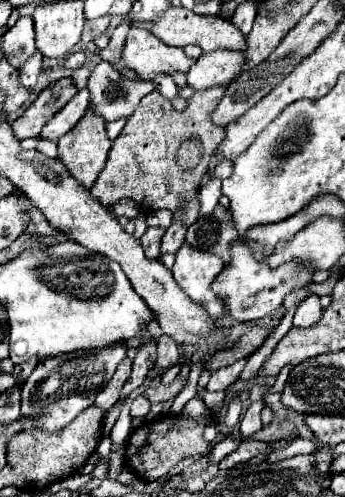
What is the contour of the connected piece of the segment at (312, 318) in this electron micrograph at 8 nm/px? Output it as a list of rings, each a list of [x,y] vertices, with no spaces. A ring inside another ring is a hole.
[[[304,300],[294,313],[294,325],[296,327],[312,327],[312,325],[316,325],[316,321],[320,321],[321,315],[322,311],[319,306],[317,311],[317,306],[313,302]]]

